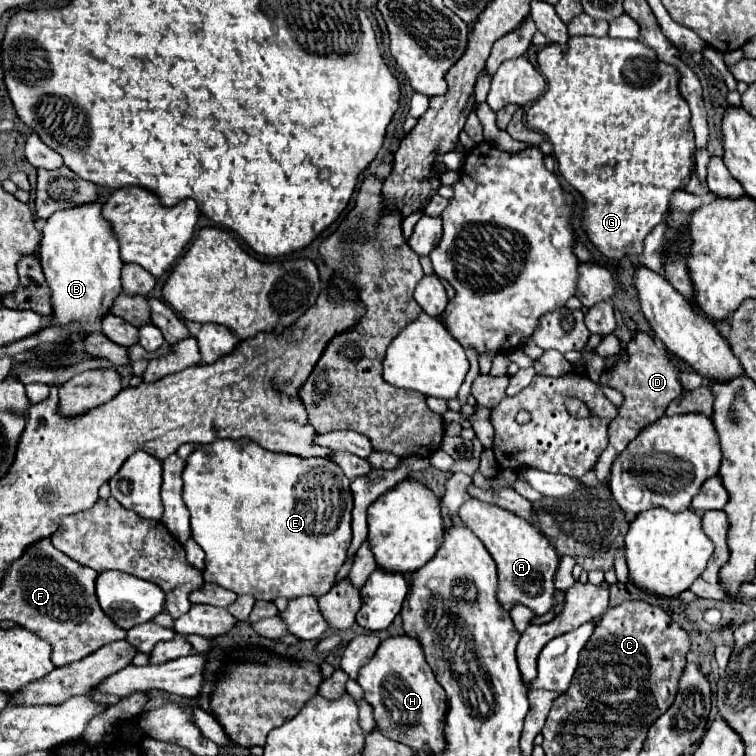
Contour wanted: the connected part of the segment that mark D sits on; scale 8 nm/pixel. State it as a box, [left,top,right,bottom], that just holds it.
[592,333,682,481]

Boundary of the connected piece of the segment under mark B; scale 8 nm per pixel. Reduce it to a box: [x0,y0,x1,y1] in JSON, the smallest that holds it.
[40,191,122,335]

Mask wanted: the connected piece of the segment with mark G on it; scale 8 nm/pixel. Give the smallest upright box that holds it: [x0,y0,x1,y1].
[526,37,696,259]

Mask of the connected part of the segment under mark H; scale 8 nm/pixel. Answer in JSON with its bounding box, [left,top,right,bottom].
[358,635,446,753]

